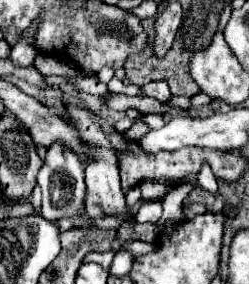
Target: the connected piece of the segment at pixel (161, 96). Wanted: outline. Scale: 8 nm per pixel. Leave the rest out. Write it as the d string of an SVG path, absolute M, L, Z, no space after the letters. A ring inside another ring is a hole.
M166 81L151 82L141 87L140 96L149 96L158 99L164 103L171 98L169 86Z

